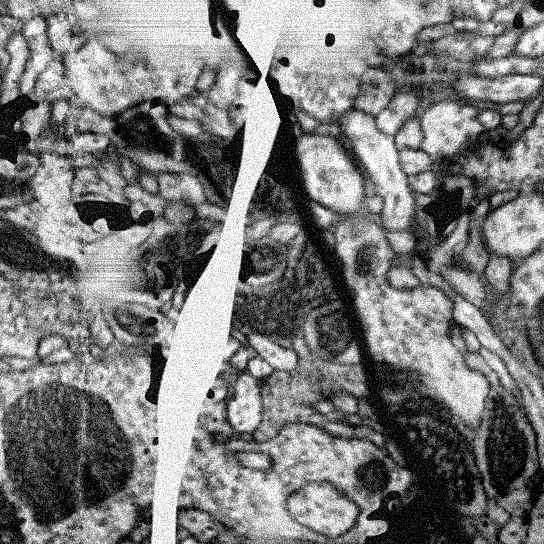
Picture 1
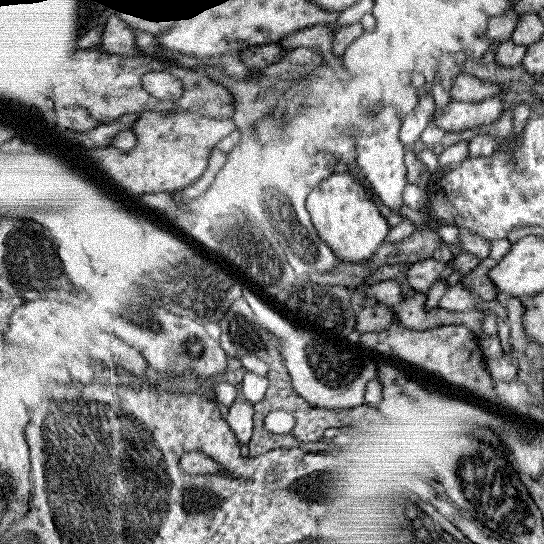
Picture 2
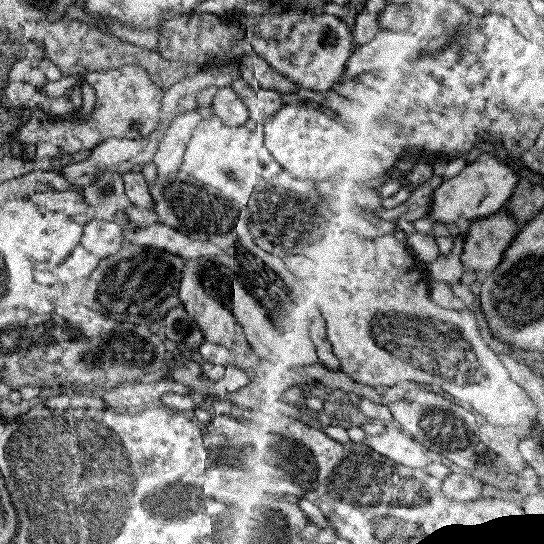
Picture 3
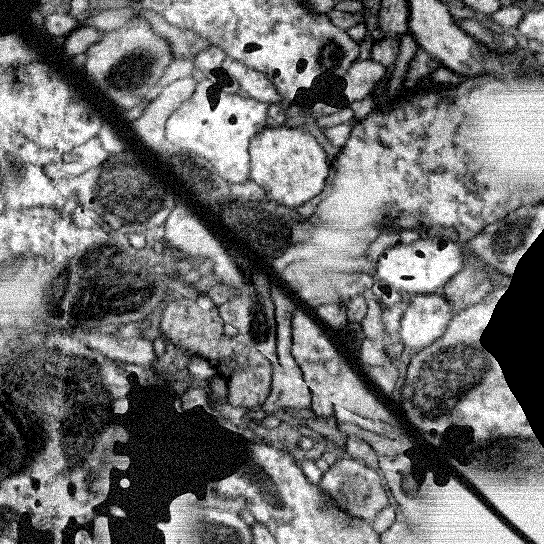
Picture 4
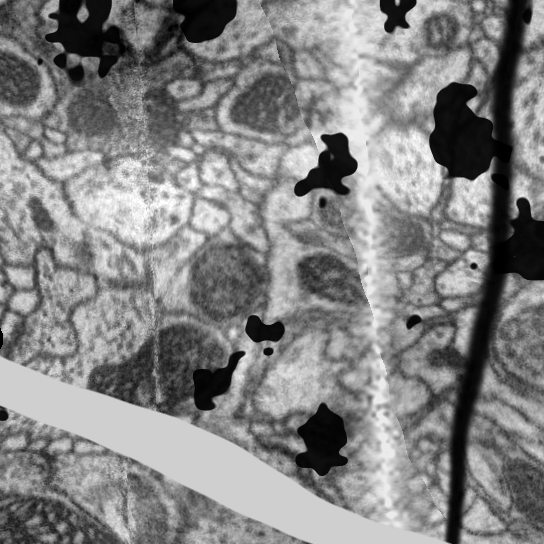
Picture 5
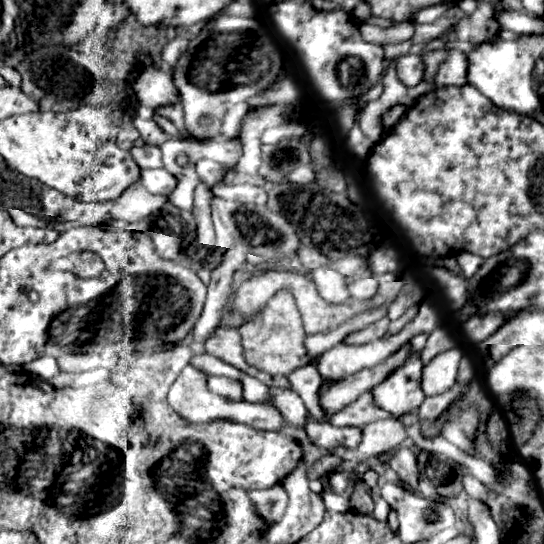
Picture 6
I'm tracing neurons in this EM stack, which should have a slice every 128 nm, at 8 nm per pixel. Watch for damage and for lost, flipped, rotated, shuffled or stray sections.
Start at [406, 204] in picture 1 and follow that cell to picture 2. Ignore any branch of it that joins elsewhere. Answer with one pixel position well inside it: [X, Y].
[378, 144]

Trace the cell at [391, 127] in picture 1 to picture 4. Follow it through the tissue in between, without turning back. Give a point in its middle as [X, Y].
[394, 17]

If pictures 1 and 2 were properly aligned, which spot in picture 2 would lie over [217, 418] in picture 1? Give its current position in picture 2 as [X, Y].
[215, 445]

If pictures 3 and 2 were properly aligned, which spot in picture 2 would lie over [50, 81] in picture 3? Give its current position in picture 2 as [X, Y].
[84, 133]

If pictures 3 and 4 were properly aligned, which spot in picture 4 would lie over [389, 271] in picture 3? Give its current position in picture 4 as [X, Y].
[336, 320]

